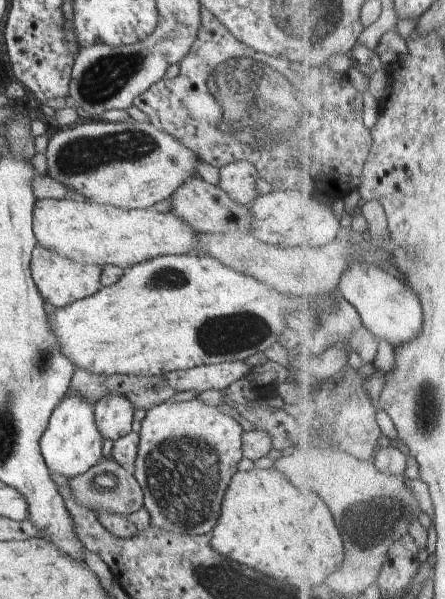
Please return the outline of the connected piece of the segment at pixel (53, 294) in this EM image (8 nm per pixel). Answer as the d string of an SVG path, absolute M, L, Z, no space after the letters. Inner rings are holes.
M38 244L32 251L29 269L44 302L48 302L48 304L52 304L56 308L62 308L71 305L77 300L92 296L103 287L100 282L100 276L102 276L101 266L80 264L74 262L74 260L62 258L58 254L54 254L54 252L50 252L48 248Z

